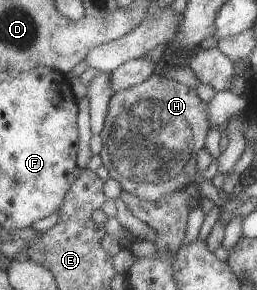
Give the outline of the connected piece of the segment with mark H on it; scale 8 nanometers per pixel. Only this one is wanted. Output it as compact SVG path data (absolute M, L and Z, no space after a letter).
M160 71L154 72L146 81L135 85L134 87L117 91L110 100L109 110L107 113L107 123L104 131L101 133L103 141L100 155L103 157L104 166L108 169L110 177L117 179L126 192L134 194L138 199L157 202L163 197L169 196L174 192L184 190L189 183L194 183L198 175L198 151L204 149L208 131L210 131L210 107L200 96L197 88L191 88L184 84L173 81L169 77L162 75Z

